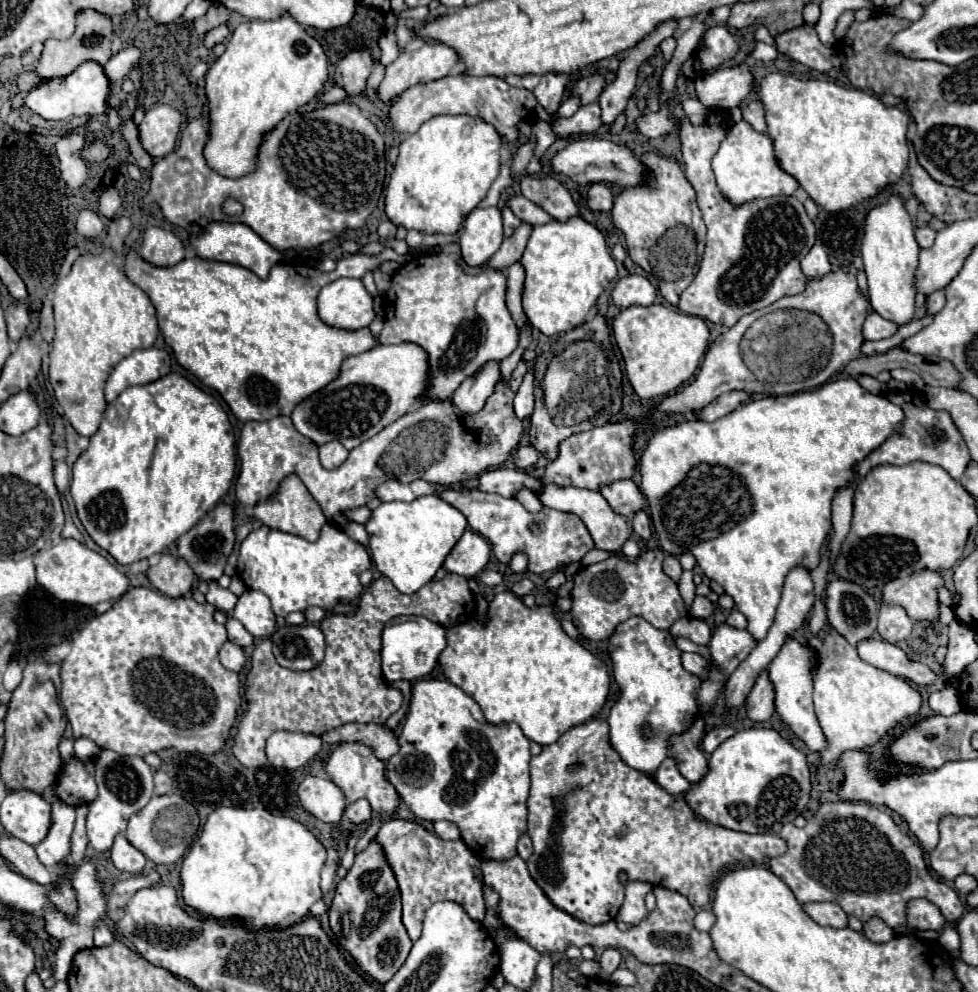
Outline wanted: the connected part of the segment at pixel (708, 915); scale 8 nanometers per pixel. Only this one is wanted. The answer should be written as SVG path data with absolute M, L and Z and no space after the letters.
M698 911L698 915L694 917L694 925L700 931L710 931L716 923L716 915L712 911Z

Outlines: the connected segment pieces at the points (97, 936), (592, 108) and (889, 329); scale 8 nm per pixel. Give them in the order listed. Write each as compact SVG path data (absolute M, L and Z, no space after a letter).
M102 925L95 930L93 940L96 947L107 946L113 943L115 934L109 927Z
M592 103L592 105L584 105L580 107L572 117L562 119L558 117L552 123L552 131L556 137L566 137L566 135L574 135L574 133L586 133L592 135L602 127L602 119L600 119L600 105Z
M872 311L866 321L864 321L864 339L870 339L870 341L878 341L878 339L886 339L886 337L892 337L896 333L898 325L884 319L882 315L878 315L876 311Z

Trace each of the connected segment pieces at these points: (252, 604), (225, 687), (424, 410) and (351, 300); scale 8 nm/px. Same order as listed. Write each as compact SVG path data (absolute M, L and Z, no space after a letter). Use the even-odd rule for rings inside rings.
M246 589L240 595L232 617L238 619L254 637L260 639L270 637L276 627L276 615L270 607L270 599L254 589Z
M134 587L104 615L94 617L72 639L72 649L60 669L60 699L74 737L88 737L102 749L138 757L168 747L182 753L220 753L236 723L242 697L238 673L224 669L218 657L228 635L226 627L214 621L214 611L210 603L200 605L192 597L170 599L154 589Z
M498 383L488 405L472 417L460 413L450 401L422 403L418 409L406 413L392 425L384 427L378 435L352 449L348 459L334 471L320 465L316 443L300 435L290 417L278 415L262 423L248 421L238 439L240 473L236 479L236 497L242 505L254 507L274 495L276 487L288 475L298 475L330 519L336 513L368 505L366 485L362 485L368 479L394 477L404 483L424 479L436 485L464 483L488 467L498 467L510 457L512 449L518 447L522 421L514 415L512 399L512 391Z
M340 277L320 291L318 317L326 325L344 331L368 327L374 319L372 297L360 279Z

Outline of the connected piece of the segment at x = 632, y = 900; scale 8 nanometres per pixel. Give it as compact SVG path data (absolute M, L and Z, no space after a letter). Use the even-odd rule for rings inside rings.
M634 881L634 883L628 883L626 885L626 899L620 907L620 913L616 919L620 921L626 921L630 925L638 925L642 923L646 917L648 917L648 909L644 905L644 897L646 893L652 891L652 885L650 883L642 883L642 881Z

